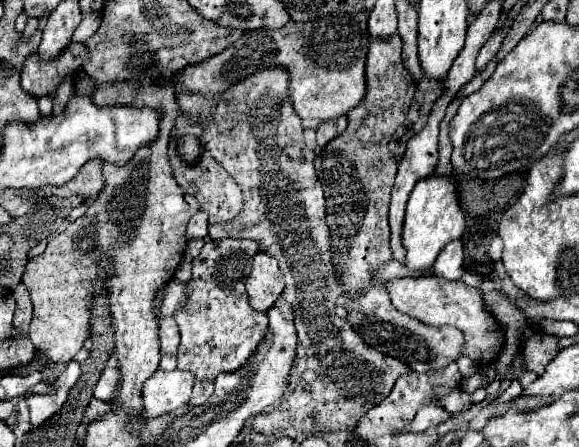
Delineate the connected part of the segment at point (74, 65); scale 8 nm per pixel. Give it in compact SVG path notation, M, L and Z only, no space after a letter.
M71 43L59 57L51 61L41 61L39 55L29 55L29 61L25 61L23 65L21 85L33 97L53 95L59 83L65 77L81 71L87 59L89 59L89 51L81 43Z

